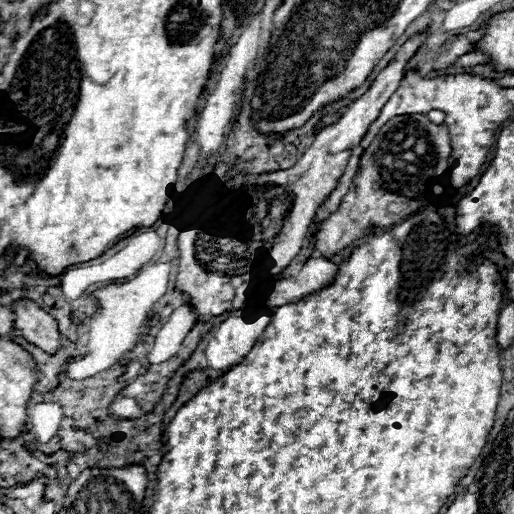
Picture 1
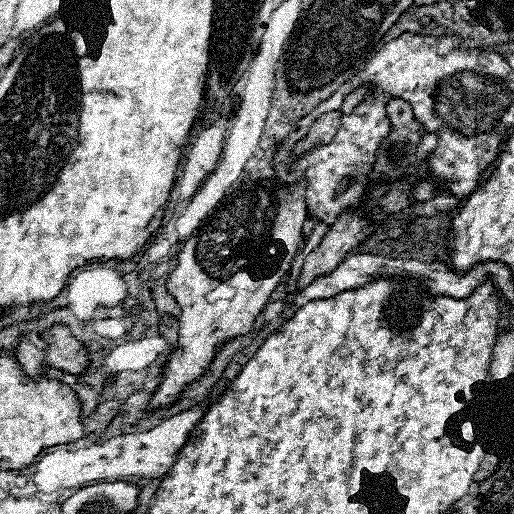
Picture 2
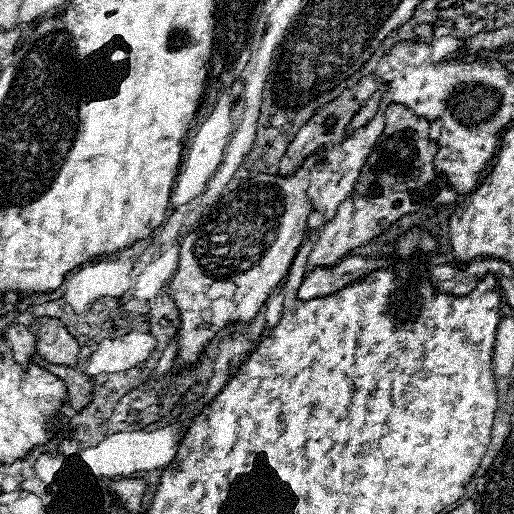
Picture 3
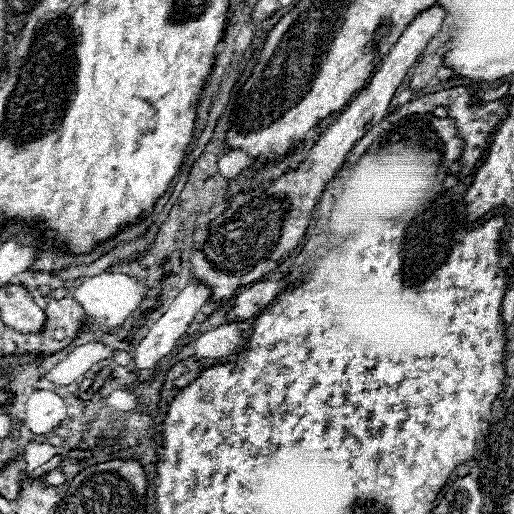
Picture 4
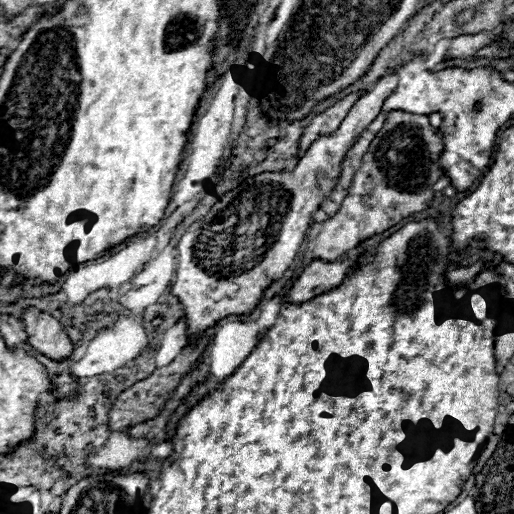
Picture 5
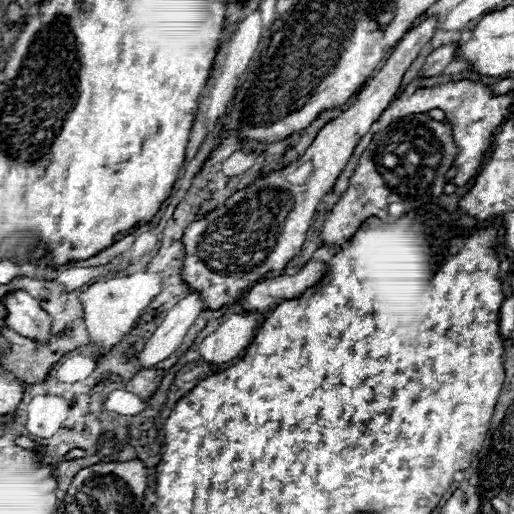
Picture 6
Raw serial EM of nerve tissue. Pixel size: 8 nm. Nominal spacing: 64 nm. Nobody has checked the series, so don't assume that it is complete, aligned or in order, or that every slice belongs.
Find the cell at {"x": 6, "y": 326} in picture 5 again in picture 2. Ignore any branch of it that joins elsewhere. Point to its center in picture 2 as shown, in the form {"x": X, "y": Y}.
{"x": 30, "y": 352}

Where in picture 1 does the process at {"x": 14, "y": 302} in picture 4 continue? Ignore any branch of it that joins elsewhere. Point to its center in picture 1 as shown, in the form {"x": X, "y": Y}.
{"x": 36, "y": 325}

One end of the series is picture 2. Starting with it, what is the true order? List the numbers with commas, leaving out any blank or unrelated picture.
2, 3, 5, 1, 6, 4

